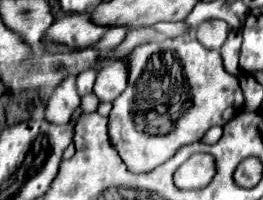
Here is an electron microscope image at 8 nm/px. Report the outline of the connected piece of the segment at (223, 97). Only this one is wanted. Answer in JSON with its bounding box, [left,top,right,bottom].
[108,35,244,173]

